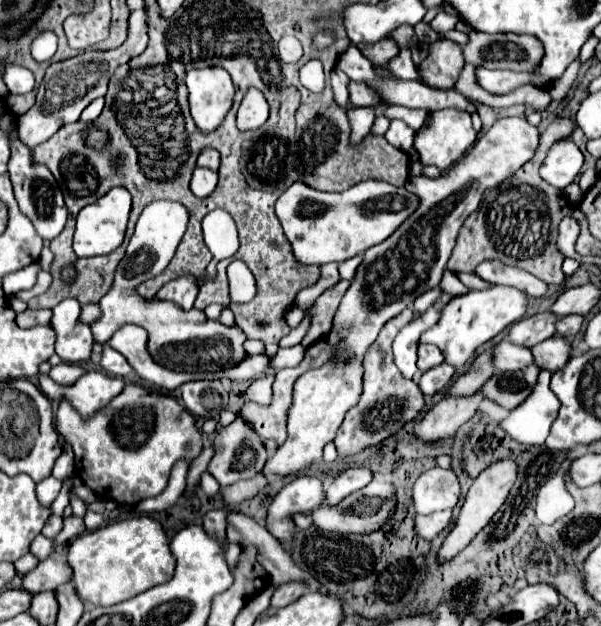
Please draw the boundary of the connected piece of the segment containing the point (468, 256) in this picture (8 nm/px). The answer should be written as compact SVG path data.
M565 116L555 118L541 134L535 156L527 164L523 164L513 176L509 176L509 180L505 180L497 188L483 192L483 200L477 212L465 220L457 236L455 250L447 262L449 270L475 274L477 264L491 258L499 258L505 264L515 264L519 268L525 268L527 272L545 280L547 284L565 282L565 272L561 270L565 256L561 256L557 248L559 222L563 220L563 216L573 214L575 218L581 218L583 214L579 212L579 208L569 206L569 200L565 198L563 190L553 188L551 184L545 184L545 180L541 180L539 166L549 146L559 138L569 138L575 128L577 122L573 118L565 118Z

